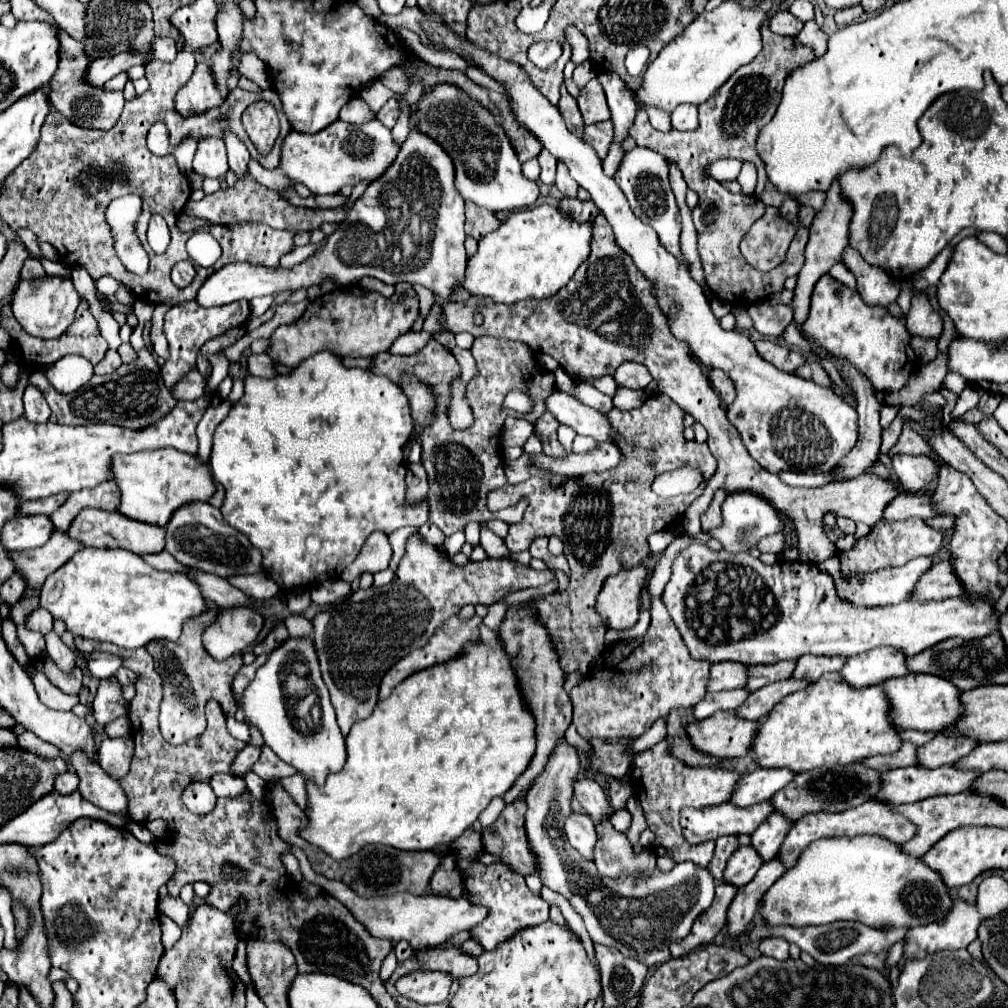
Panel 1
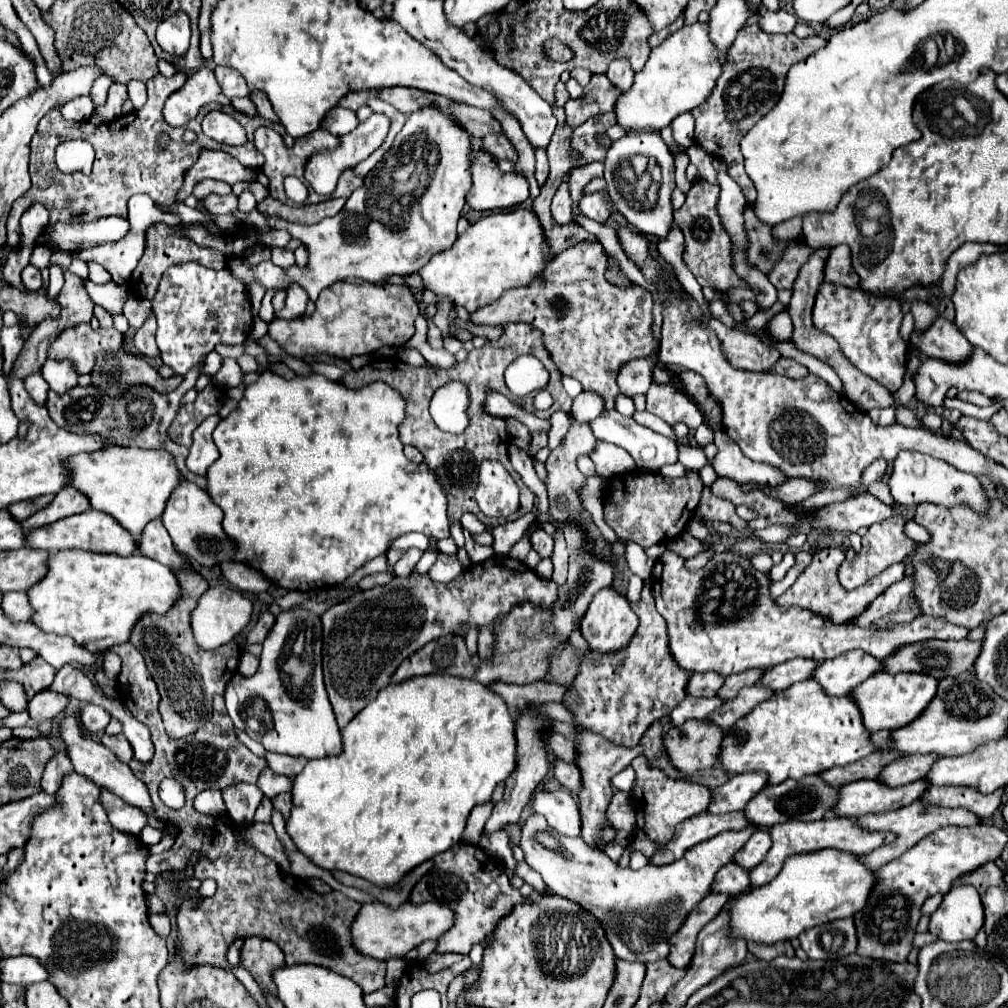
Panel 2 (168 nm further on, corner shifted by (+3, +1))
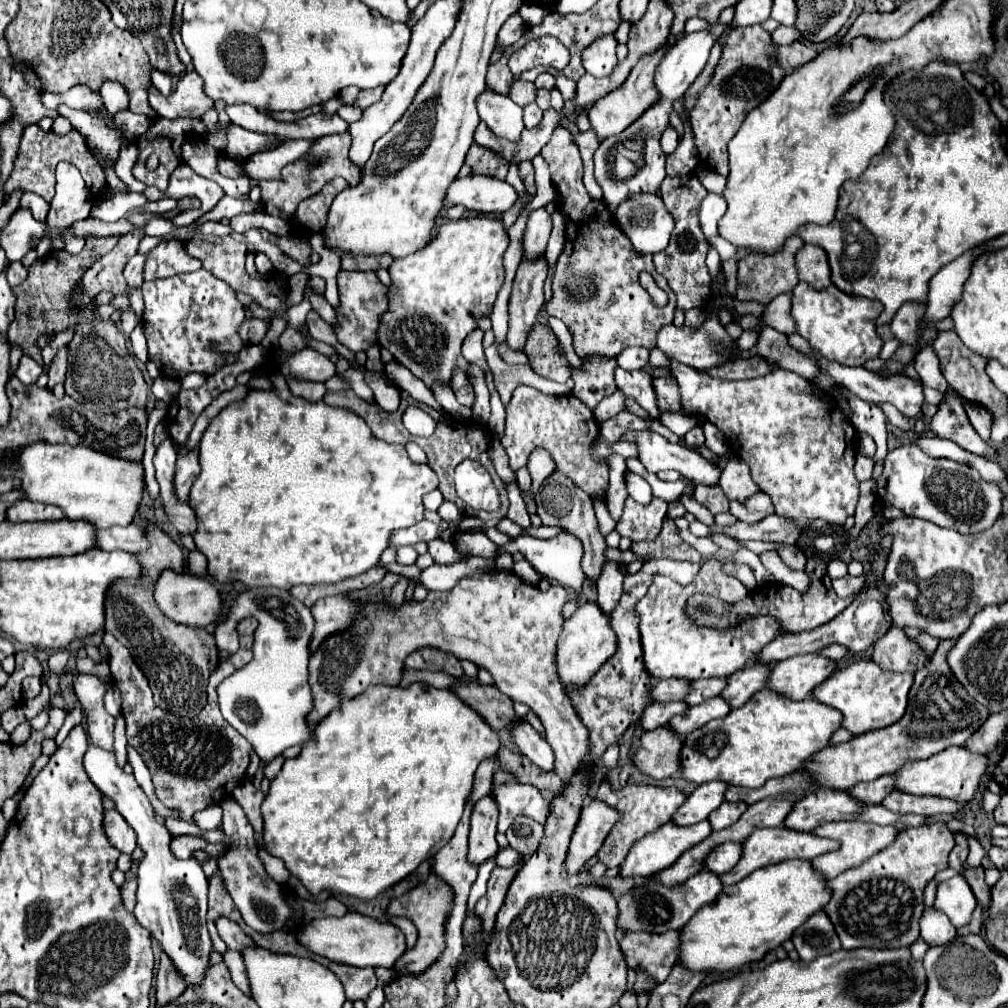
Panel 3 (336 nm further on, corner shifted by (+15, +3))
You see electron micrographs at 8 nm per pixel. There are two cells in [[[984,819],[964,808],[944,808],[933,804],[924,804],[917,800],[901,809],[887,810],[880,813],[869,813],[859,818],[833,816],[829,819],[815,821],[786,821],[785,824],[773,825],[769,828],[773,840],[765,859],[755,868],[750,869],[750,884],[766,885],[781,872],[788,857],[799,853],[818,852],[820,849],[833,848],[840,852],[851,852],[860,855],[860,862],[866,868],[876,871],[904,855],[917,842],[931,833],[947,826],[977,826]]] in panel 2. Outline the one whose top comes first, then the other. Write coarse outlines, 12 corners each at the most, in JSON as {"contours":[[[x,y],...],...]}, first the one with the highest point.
{"contours":[[[922,800],[858,818],[860,828],[893,832],[893,842],[860,854],[876,871],[947,826],[984,819]],[[858,818],[786,821],[769,828],[750,884],[766,885],[788,857],[833,848],[857,855],[893,842]]]}

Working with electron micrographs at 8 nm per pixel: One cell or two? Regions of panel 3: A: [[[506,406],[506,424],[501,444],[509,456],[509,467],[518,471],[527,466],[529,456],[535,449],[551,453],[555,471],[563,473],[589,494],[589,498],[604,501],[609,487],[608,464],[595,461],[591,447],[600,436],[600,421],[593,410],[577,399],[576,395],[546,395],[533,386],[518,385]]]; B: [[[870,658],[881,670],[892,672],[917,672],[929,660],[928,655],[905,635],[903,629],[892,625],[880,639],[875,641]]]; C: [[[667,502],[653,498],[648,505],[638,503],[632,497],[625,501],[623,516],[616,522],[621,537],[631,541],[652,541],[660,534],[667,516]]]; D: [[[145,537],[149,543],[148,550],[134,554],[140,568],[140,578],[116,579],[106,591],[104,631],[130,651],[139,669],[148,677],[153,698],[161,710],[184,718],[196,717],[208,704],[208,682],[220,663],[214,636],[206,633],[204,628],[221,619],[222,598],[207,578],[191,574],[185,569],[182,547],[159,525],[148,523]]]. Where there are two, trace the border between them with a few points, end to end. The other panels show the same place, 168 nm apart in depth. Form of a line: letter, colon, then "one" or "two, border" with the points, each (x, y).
A: one
B: one
C: one
D: two, border (185, 569), (165, 568), (158, 575), (153, 584), (154, 602), (174, 622), (203, 628)

